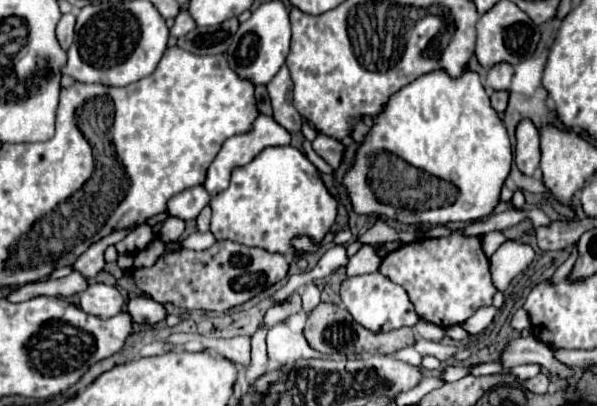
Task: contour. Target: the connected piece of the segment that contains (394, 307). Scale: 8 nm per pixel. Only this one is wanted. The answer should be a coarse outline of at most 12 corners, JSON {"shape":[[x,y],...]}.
{"shape":[[380,272],[346,278],[352,318],[388,332],[420,320],[402,286]]}

